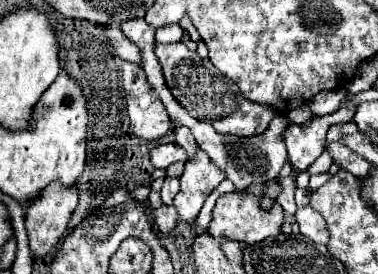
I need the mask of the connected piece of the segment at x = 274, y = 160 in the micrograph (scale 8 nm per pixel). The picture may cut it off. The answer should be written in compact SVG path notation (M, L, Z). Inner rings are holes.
M143 18L124 21L121 23L121 30L126 33L133 43L136 43L140 47L140 53L142 58L142 69L146 71L146 77L148 77L148 83L152 85L152 89L158 93L158 97L162 99L166 111L170 117L174 117L180 125L188 127L192 131L192 135L196 137L198 145L208 153L208 157L226 173L226 177L234 183L234 187L238 191L244 191L248 189L252 183L268 183L272 179L278 177L282 165L288 161L288 153L286 153L286 147L284 147L284 139L282 139L282 133L284 133L284 127L290 125L290 121L282 115L276 115L270 123L270 127L262 133L262 135L256 135L256 137L224 137L224 135L218 135L212 125L208 123L202 123L202 121L196 121L194 117L190 117L178 103L176 99L172 97L172 93L168 91L168 87L164 85L164 77L162 77L162 69L158 65L158 59L154 53L155 47L155 29L149 26Z

